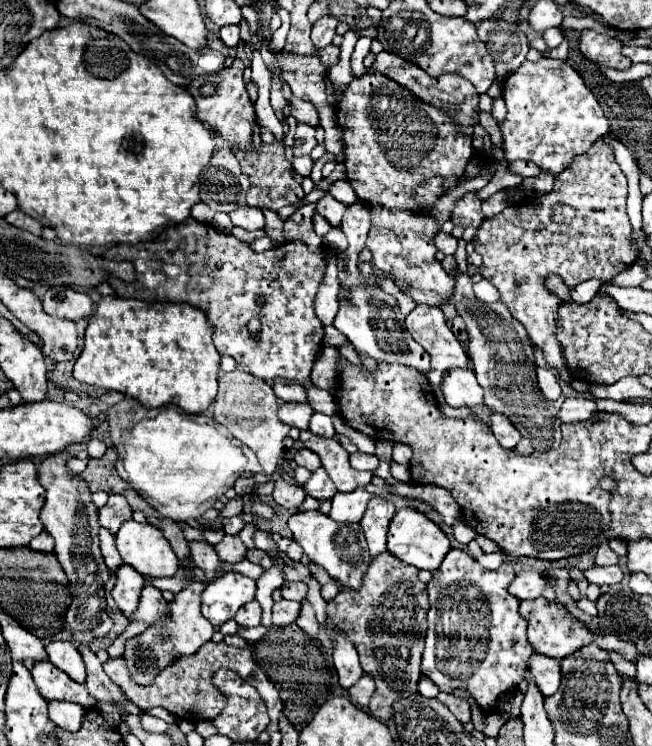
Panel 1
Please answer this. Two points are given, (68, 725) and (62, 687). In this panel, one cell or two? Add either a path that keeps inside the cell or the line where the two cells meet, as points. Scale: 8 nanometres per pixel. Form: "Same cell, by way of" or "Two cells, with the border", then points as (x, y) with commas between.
Two cells, with the border (49, 702), (68, 701), (73, 703), (80, 703), (84, 706), (93, 707)

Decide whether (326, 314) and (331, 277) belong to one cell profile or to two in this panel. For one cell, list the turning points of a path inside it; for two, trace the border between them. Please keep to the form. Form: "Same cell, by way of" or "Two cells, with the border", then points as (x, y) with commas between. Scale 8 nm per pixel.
Same cell, by way of (331, 291)

